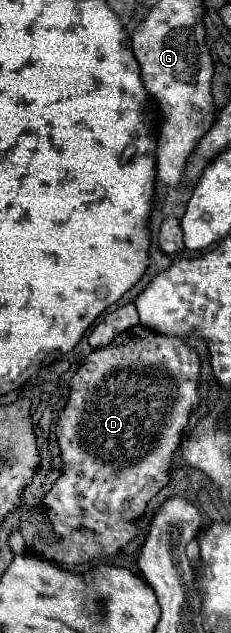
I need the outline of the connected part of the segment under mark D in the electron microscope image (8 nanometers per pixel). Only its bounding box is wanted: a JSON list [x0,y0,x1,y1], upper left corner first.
[35,326,199,564]

